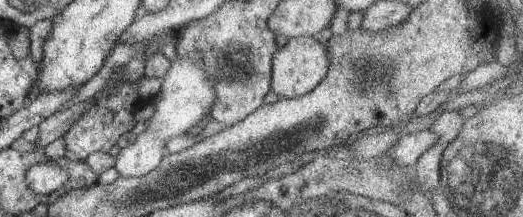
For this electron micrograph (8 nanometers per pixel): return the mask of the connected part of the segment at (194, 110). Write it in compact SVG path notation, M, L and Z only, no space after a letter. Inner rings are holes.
M177 57L175 62L171 62L171 68L163 78L164 84L161 91L151 101L155 112L149 118L148 129L138 136L135 143L122 148L117 155L115 168L120 176L142 177L156 169L162 158L167 155L165 142L172 137L185 134L190 129L199 130L206 112L212 111L211 107L215 104L215 92L211 82L207 81L207 73L199 58L196 62L192 62L189 58Z

